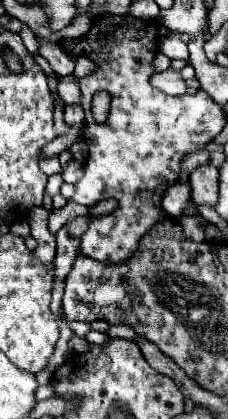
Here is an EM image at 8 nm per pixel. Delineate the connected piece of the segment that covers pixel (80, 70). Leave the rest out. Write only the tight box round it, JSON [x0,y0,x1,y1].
[73,56,95,80]

